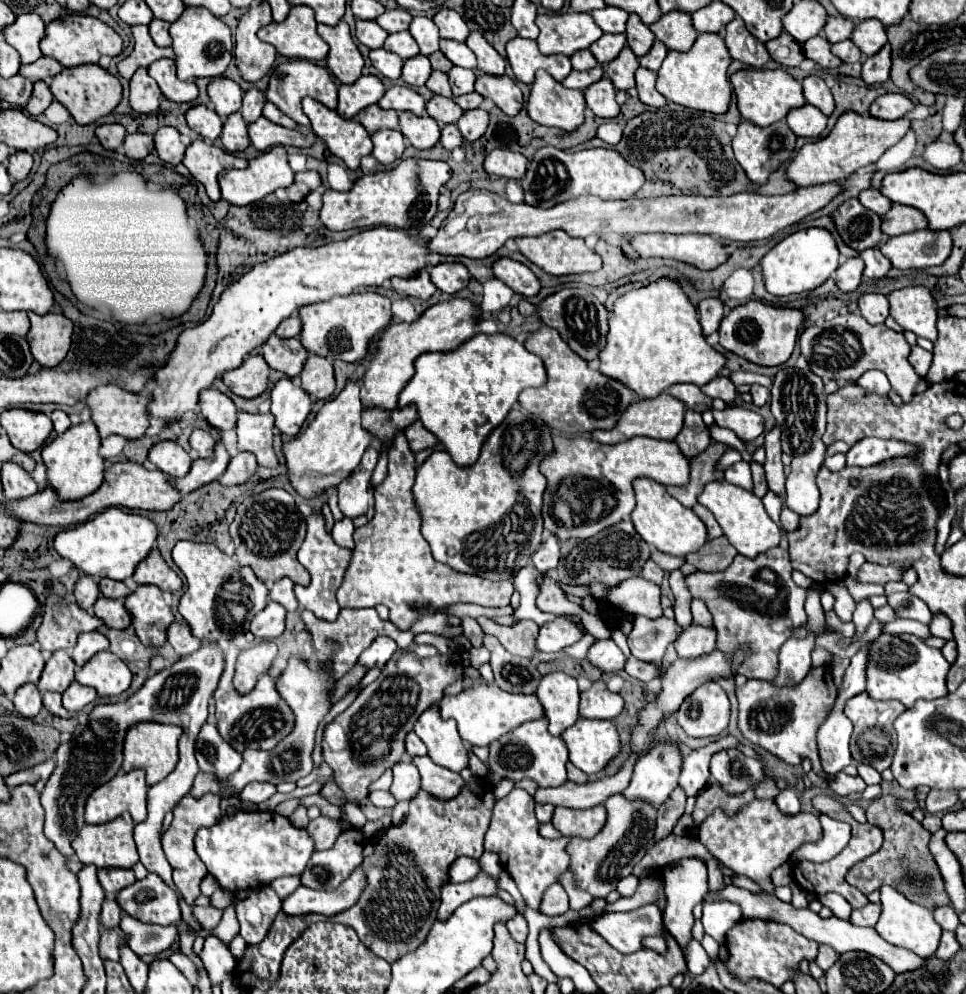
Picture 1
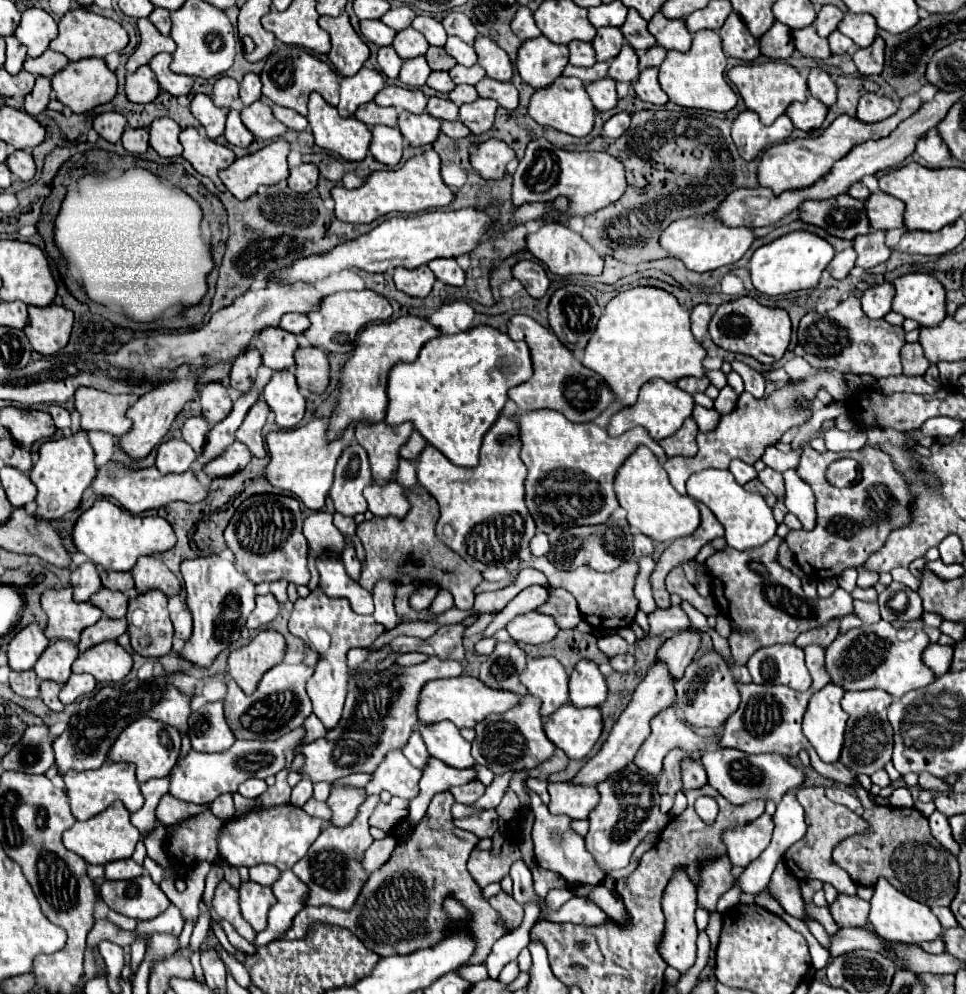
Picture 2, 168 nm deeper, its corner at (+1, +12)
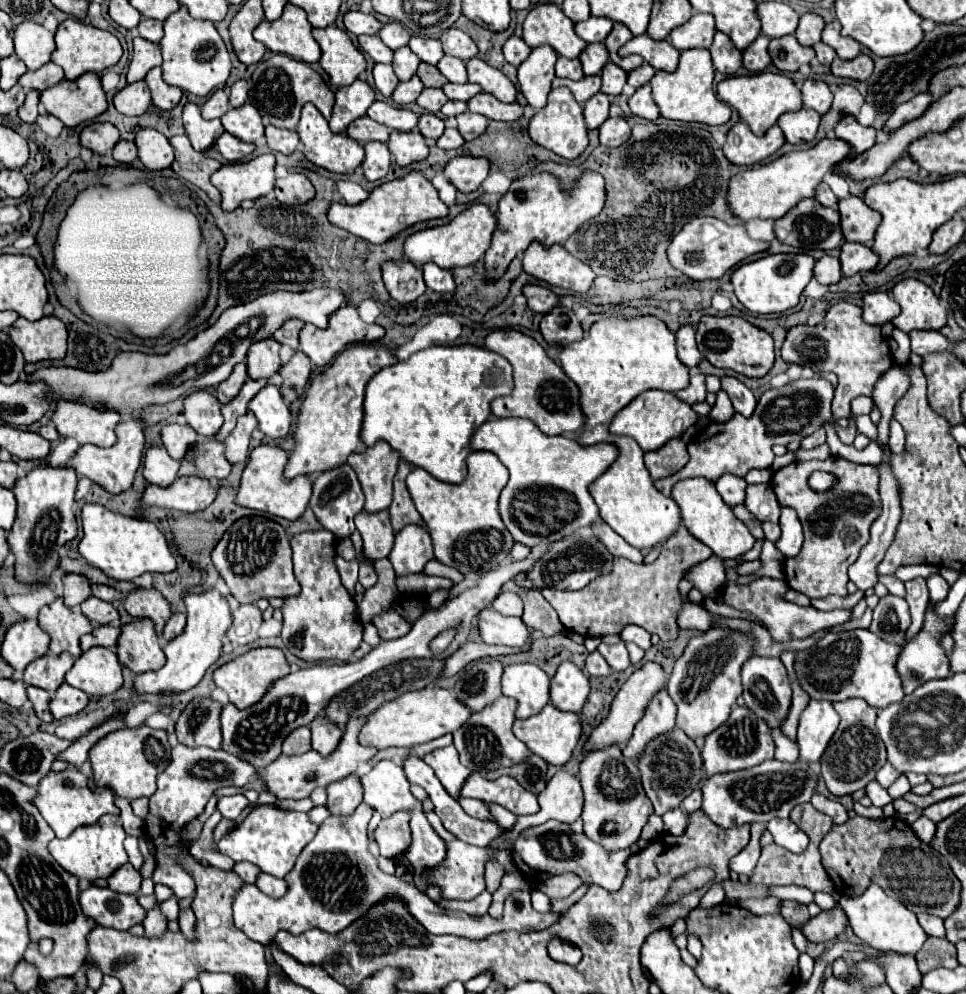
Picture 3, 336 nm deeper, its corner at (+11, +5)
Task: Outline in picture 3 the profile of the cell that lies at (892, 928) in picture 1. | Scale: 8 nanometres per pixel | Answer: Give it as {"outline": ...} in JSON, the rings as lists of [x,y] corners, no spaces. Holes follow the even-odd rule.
{"outline":[[[872,884],[862,896],[842,896],[838,906],[848,914],[854,934],[864,940],[864,944],[876,950],[894,950],[900,954],[916,954],[926,942],[926,932],[920,928],[916,914],[912,914],[904,904],[890,898],[880,886]]]}

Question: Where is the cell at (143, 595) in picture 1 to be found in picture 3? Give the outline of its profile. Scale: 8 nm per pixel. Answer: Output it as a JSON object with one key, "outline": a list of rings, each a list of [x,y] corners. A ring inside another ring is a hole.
{"outline":[[[132,620],[122,626],[118,638],[118,660],[132,672],[158,670],[164,664],[162,642],[150,620]]]}

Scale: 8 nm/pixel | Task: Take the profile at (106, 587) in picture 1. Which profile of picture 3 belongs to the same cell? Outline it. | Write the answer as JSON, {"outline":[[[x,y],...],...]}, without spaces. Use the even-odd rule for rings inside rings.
{"outline":[[[92,584],[92,594],[98,596],[104,602],[118,602],[124,600],[124,594],[112,586],[102,586],[102,584]]]}

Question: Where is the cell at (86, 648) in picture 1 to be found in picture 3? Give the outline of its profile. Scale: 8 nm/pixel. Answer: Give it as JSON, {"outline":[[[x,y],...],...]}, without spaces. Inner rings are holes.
{"outline":[[[106,624],[106,626],[96,626],[90,634],[84,634],[80,638],[80,648],[82,652],[90,650],[92,646],[114,646],[116,640],[118,640],[118,634],[120,634],[120,626],[116,624]]]}

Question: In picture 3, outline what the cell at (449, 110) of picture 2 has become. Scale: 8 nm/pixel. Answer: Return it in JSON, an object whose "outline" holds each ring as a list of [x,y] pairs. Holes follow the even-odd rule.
{"outline":[[[422,114],[418,120],[418,130],[426,136],[426,138],[440,138],[444,132],[444,120],[438,118],[436,114]]]}

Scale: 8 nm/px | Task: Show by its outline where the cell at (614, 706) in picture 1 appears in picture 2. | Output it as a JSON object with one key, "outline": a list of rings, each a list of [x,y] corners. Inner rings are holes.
{"outline":[[[578,661],[570,673],[570,703],[576,707],[600,707],[608,687],[604,675],[592,661]]]}

